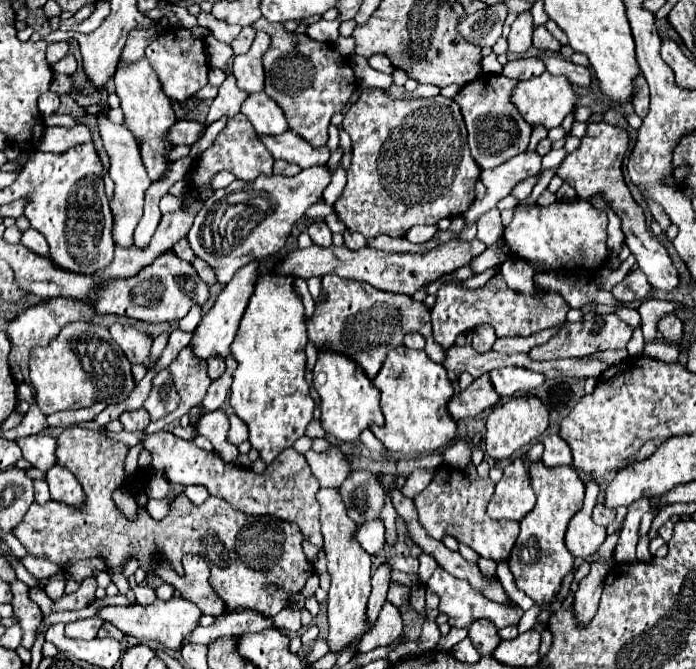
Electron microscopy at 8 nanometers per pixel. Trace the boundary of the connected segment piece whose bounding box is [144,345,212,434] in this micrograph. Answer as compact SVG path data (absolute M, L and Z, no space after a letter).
M186 345L178 357L168 365L168 371L172 375L174 387L180 395L180 407L156 422L150 422L144 430L146 434L152 434L163 430L172 421L180 420L182 415L190 411L190 407L202 403L206 397L206 391L210 387L210 379L206 373L208 363L204 359L194 359L194 351L190 351L190 345Z

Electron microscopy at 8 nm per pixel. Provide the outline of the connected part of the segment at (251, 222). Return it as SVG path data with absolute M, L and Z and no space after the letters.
M324 165L302 169L300 175L294 177L260 175L256 181L234 181L206 199L188 233L190 247L198 257L210 263L218 281L226 285L234 271L252 259L266 259L280 253L292 225L322 197L328 183L330 173Z

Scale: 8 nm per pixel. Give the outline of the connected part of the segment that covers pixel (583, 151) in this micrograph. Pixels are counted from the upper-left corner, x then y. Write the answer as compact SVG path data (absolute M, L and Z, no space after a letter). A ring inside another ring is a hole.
M588 123L586 135L580 139L580 147L564 157L564 161L558 167L558 177L562 177L566 183L570 183L580 199L588 199L594 193L604 193L606 201L612 203L612 209L622 219L622 231L626 235L626 245L636 255L636 263L646 273L650 285L654 289L662 291L676 291L680 285L678 269L674 267L668 251L652 237L652 233L646 227L646 219L638 203L632 199L630 189L624 183L622 175L622 161L628 149L628 133L622 127L610 125L610 123Z

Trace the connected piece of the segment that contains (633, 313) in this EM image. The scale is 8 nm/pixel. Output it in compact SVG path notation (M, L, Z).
M622 308L615 312L615 314L624 322L628 323L634 330L640 323L641 317L637 310Z

